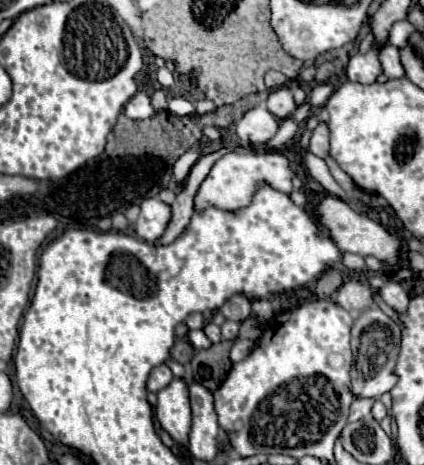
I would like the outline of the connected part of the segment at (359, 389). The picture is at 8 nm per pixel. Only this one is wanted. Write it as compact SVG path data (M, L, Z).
M379 307L365 309L351 329L351 349L353 349L353 367L351 367L351 393L355 397L369 397L369 399L381 399L381 395L389 393L393 385L397 383L397 377L393 375L393 367L399 353L399 341L401 341L401 329L399 323L383 313Z

